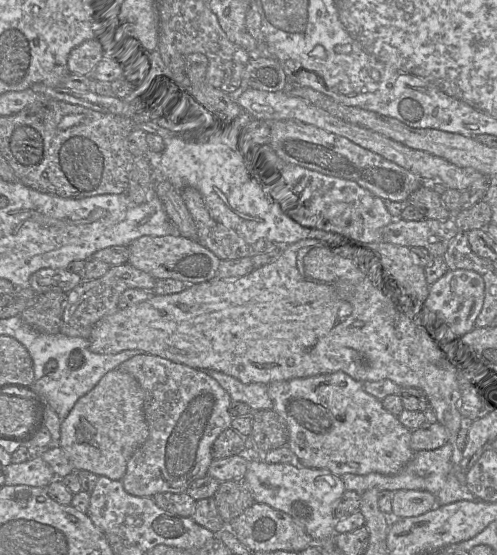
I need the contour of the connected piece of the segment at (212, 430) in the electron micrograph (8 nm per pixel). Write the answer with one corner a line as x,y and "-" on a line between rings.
139,354
124,361
119,370
132,375
144,392
144,414
149,427
145,443
130,457
121,480
127,493
138,497
153,497
160,493
183,493
196,480
208,474
213,460
212,446
222,431
231,426
231,398
219,383
204,371
151,354

